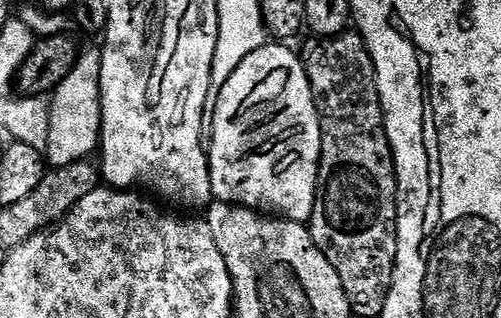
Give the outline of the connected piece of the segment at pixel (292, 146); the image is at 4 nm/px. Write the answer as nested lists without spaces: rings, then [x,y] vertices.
[[[282,41],[267,42],[266,46],[256,49],[256,53],[248,53],[244,61],[236,65],[232,77],[216,92],[212,120],[215,129],[208,158],[214,199],[219,203],[261,209],[294,223],[309,224],[318,188],[322,134],[301,54]]]

